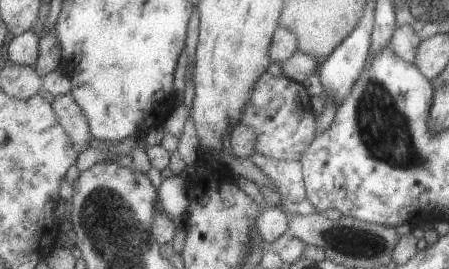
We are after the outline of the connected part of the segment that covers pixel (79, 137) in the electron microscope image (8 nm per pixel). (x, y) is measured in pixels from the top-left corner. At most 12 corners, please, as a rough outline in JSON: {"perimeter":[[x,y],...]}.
{"perimeter":[[69,93],[50,104],[76,153],[88,148],[91,133]]}

